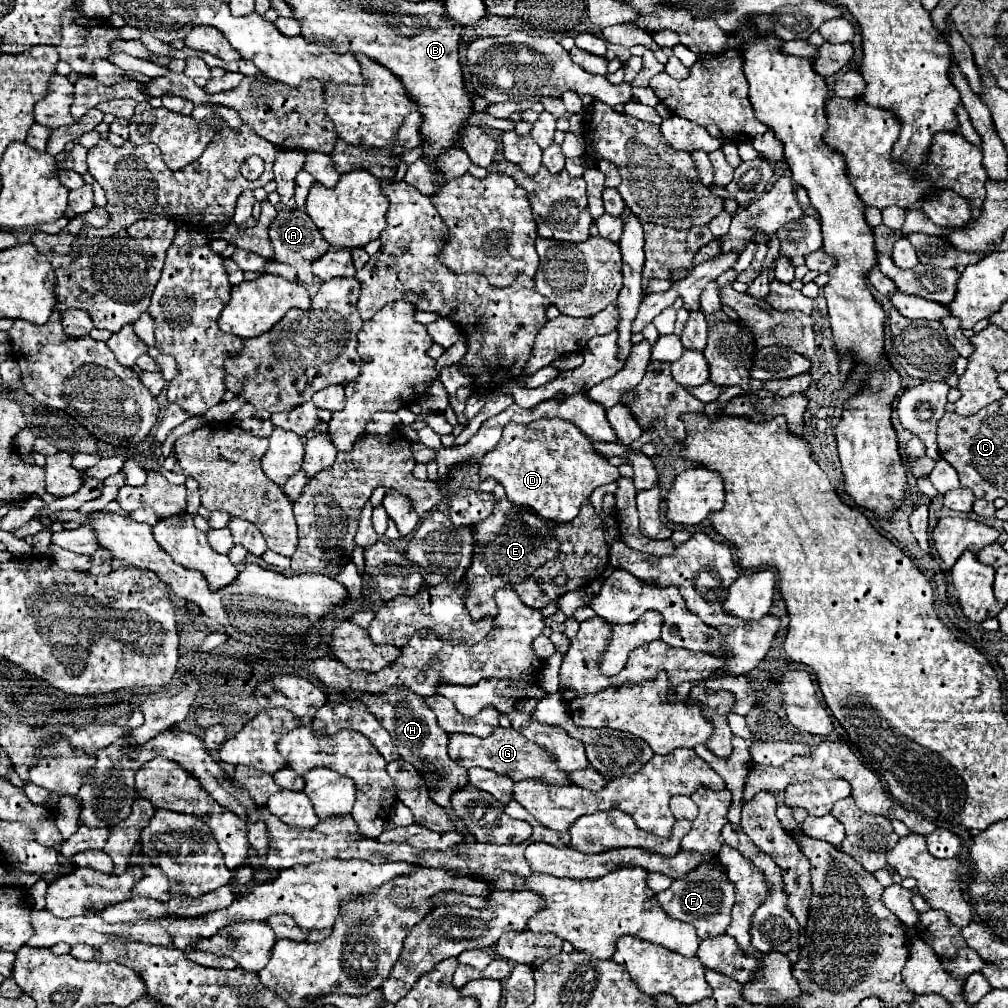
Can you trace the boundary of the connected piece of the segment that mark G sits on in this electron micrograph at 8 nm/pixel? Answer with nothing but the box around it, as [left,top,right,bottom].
[448,726,570,786]

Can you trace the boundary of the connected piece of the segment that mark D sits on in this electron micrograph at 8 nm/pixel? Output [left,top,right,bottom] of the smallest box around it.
[480,418,620,522]

